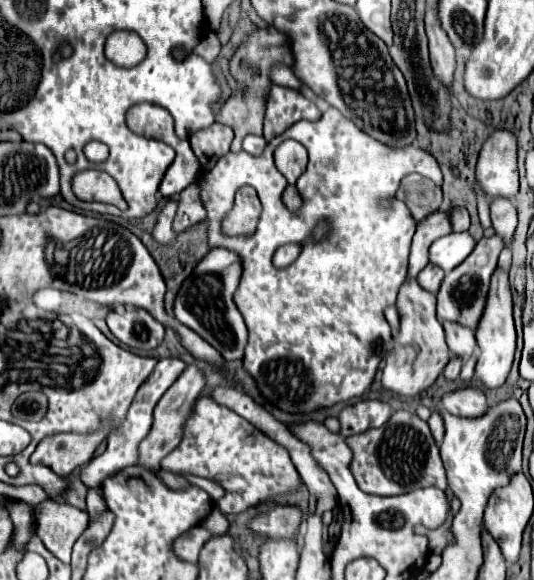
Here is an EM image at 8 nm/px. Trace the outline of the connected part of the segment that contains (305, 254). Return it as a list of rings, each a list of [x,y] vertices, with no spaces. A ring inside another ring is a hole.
[[[330,107],[320,121],[294,123],[284,135],[268,142],[260,157],[246,151],[226,153],[200,177],[198,189],[200,201],[206,209],[206,227],[220,225],[240,187],[250,185],[258,191],[262,212],[258,229],[252,237],[224,237],[222,233],[208,233],[206,241],[210,249],[230,249],[240,257],[242,277],[234,293],[234,303],[248,327],[244,367],[256,379],[260,393],[276,407],[290,413],[308,413],[318,407],[330,407],[338,401],[358,397],[372,385],[386,349],[392,347],[390,325],[384,319],[384,309],[394,305],[398,289],[406,279],[410,241],[416,231],[416,223],[412,221],[408,207],[394,197],[400,179],[408,173],[426,175],[436,185],[442,185],[440,167],[428,151],[414,145],[404,149],[388,147],[356,127],[338,109]],[[286,139],[302,143],[310,159],[308,169],[296,181],[298,195],[302,197],[302,205],[296,211],[286,209],[282,203],[282,193],[288,183],[274,162],[276,147]],[[384,199],[392,201],[390,207],[380,207],[380,201]],[[322,219],[328,225],[328,235],[314,241],[312,231]],[[286,243],[300,243],[300,255],[292,265],[276,269],[272,265],[272,255]]]

